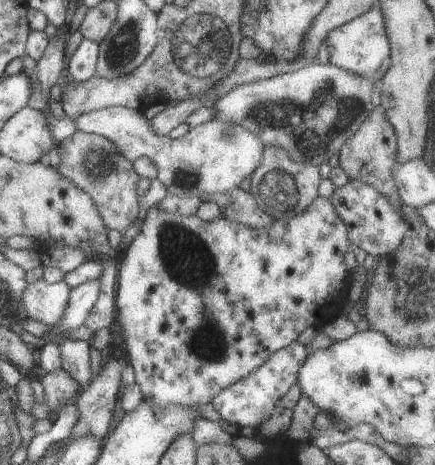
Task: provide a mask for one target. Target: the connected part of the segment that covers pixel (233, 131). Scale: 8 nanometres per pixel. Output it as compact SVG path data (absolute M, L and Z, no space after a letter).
M125 106L81 113L73 120L73 125L78 131L106 137L131 163L141 156L152 159L157 171L155 178L165 187L166 195L191 197L225 193L239 187L241 181L253 173L263 157L264 148L259 135L255 137L241 125L214 118L191 127L184 135L173 140L168 136L155 135L143 111Z

